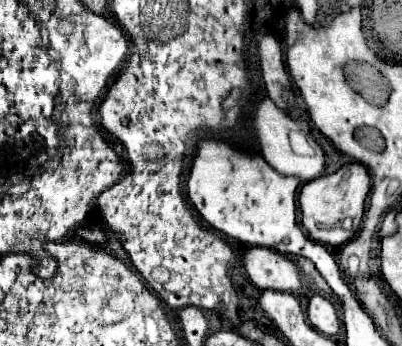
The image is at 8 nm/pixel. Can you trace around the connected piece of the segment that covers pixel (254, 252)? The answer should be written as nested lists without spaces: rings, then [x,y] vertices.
[[[247,247],[243,265],[251,283],[259,289],[295,291],[301,287],[299,271],[293,259],[267,247]]]

